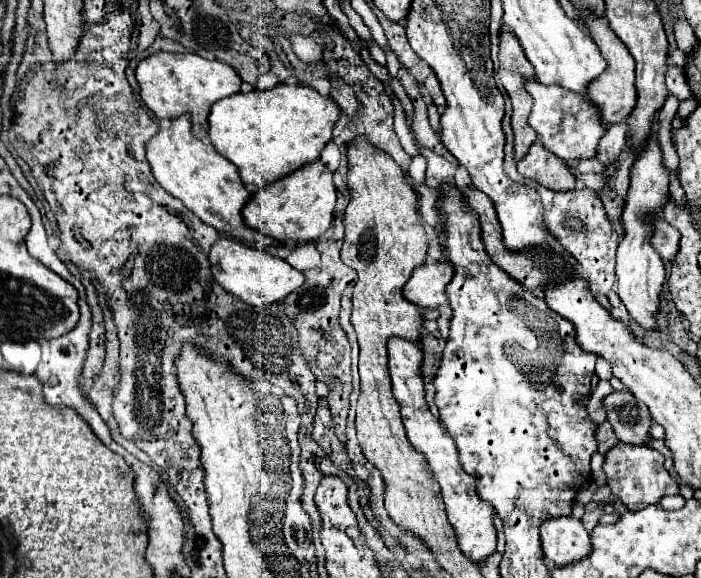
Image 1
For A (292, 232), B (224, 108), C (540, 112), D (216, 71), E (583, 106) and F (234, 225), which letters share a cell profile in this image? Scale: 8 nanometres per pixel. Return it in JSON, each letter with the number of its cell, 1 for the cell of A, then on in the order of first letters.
{"A":1,"B":2,"C":3,"D":4,"E":3,"F":5}

